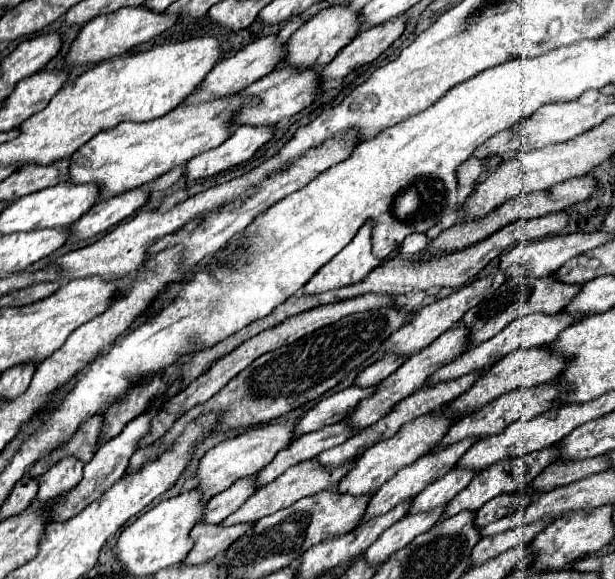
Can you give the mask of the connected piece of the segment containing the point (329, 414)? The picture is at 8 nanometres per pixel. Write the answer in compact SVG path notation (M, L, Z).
M351 386L319 400L311 410L305 412L303 418L299 418L293 424L293 438L299 438L301 434L315 432L315 430L321 430L323 426L341 422L349 414L349 410L353 410L353 406L357 406L357 402L365 398L371 390L373 388Z

